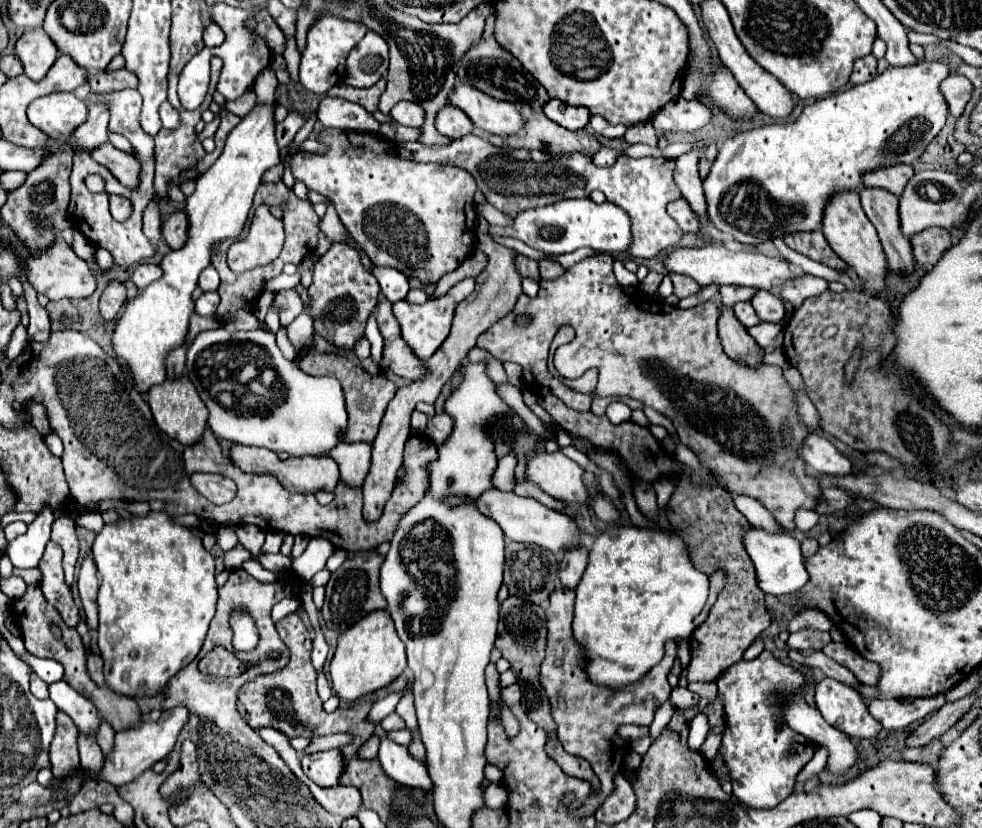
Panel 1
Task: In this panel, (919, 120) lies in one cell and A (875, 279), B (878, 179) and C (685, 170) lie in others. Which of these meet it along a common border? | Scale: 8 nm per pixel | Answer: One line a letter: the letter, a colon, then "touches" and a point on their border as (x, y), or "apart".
A: touches (828, 201)
B: touches (881, 166)
C: touches (704, 199)

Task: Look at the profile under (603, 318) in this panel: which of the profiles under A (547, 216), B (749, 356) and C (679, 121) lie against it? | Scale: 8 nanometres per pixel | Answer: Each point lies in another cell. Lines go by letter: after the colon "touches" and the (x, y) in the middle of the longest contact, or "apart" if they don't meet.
A: touches (605, 252)
B: touches (724, 349)
C: apart

